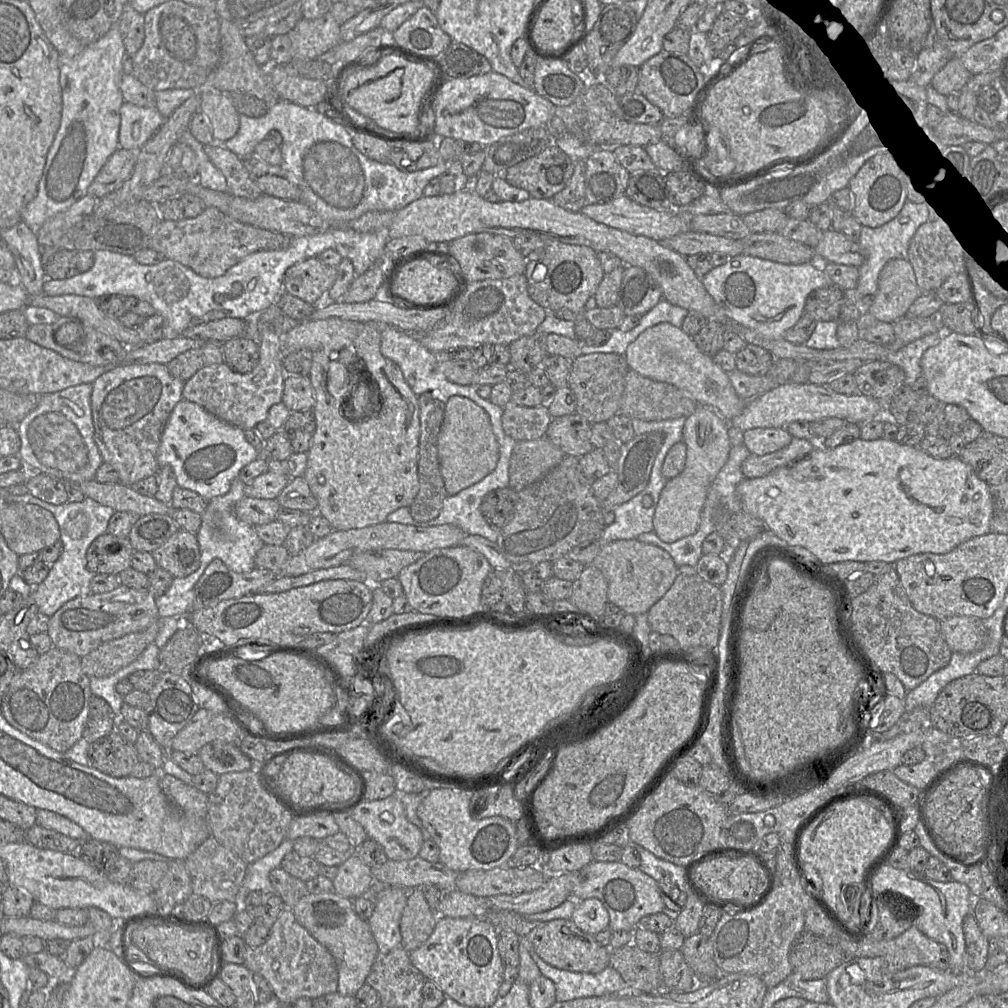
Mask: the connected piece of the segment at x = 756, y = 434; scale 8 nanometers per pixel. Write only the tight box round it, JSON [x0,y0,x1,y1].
[744,428,794,456]

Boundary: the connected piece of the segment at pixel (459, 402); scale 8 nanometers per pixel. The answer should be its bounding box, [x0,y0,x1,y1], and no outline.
[437,396,499,495]

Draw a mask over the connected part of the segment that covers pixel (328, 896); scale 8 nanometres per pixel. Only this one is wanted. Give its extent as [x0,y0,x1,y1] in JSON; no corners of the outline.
[292,892,379,996]

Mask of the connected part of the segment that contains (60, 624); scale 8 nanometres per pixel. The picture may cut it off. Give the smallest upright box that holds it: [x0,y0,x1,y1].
[47,584,158,657]

